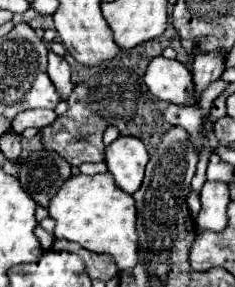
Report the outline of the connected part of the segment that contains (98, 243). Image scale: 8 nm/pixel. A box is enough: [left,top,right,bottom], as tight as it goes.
[49,172,137,270]

